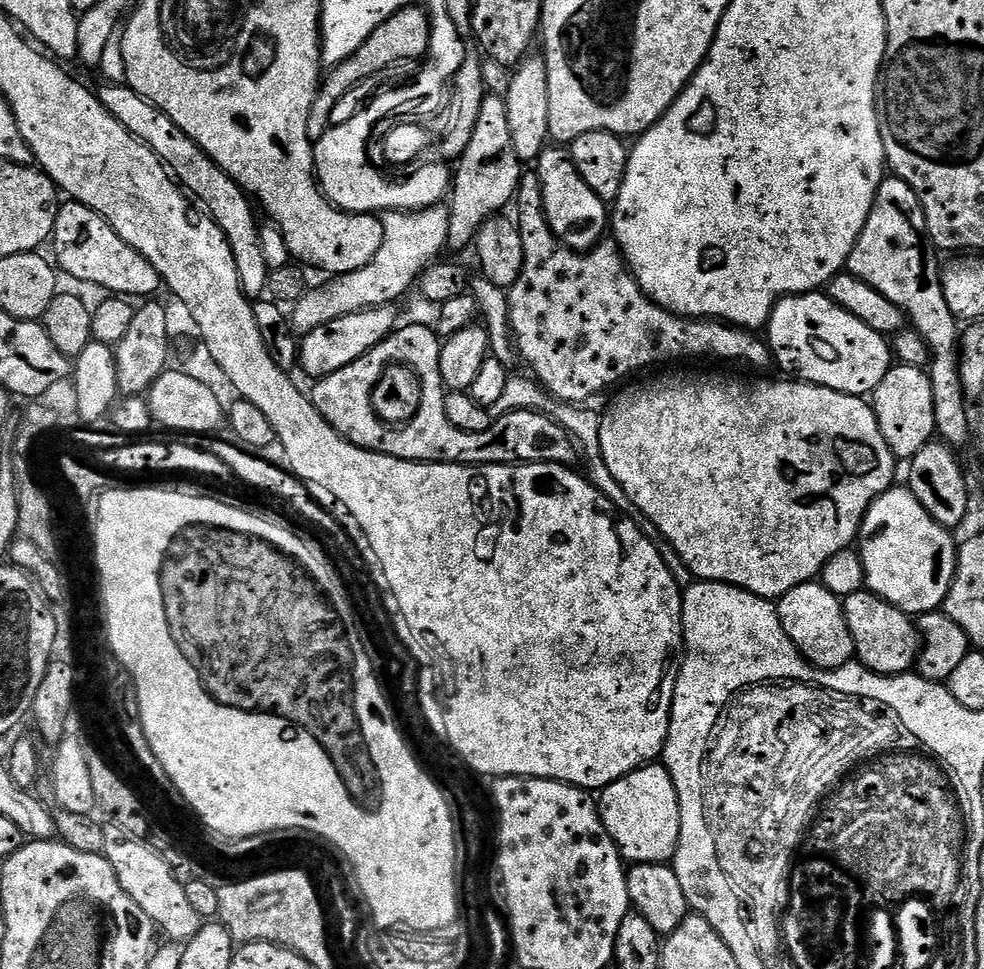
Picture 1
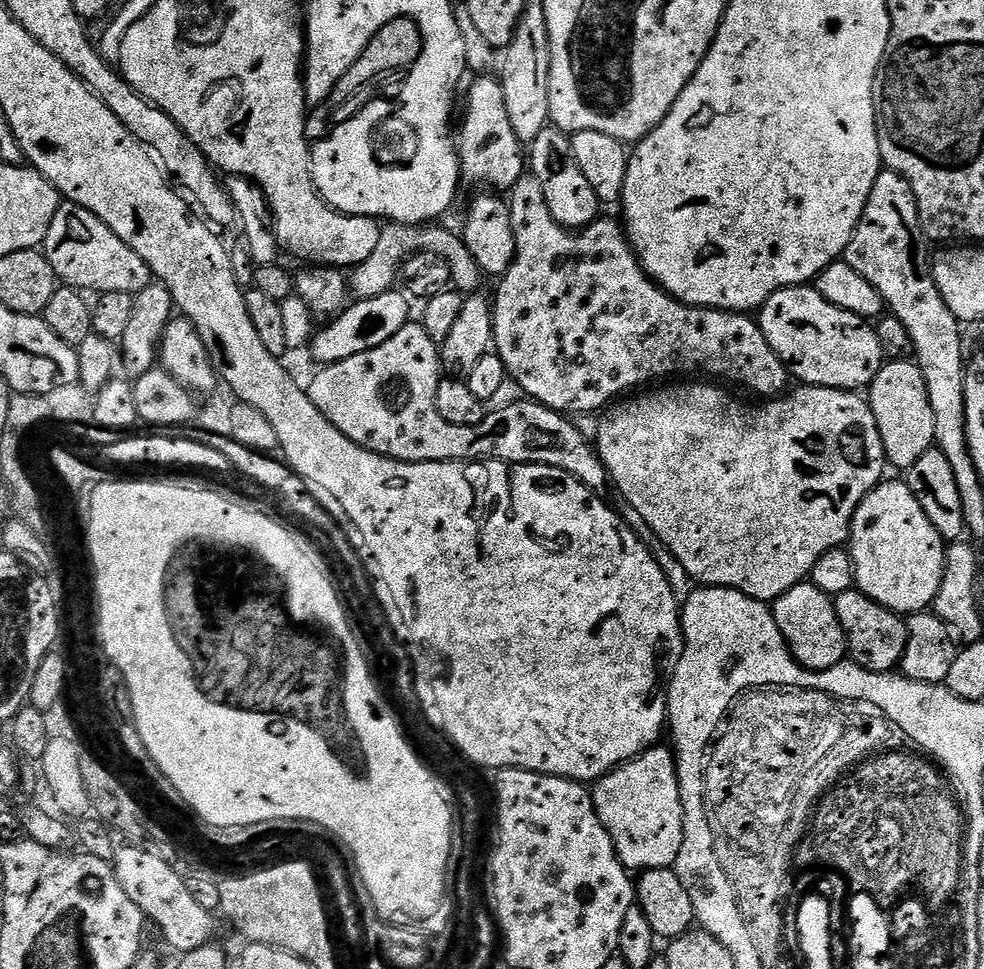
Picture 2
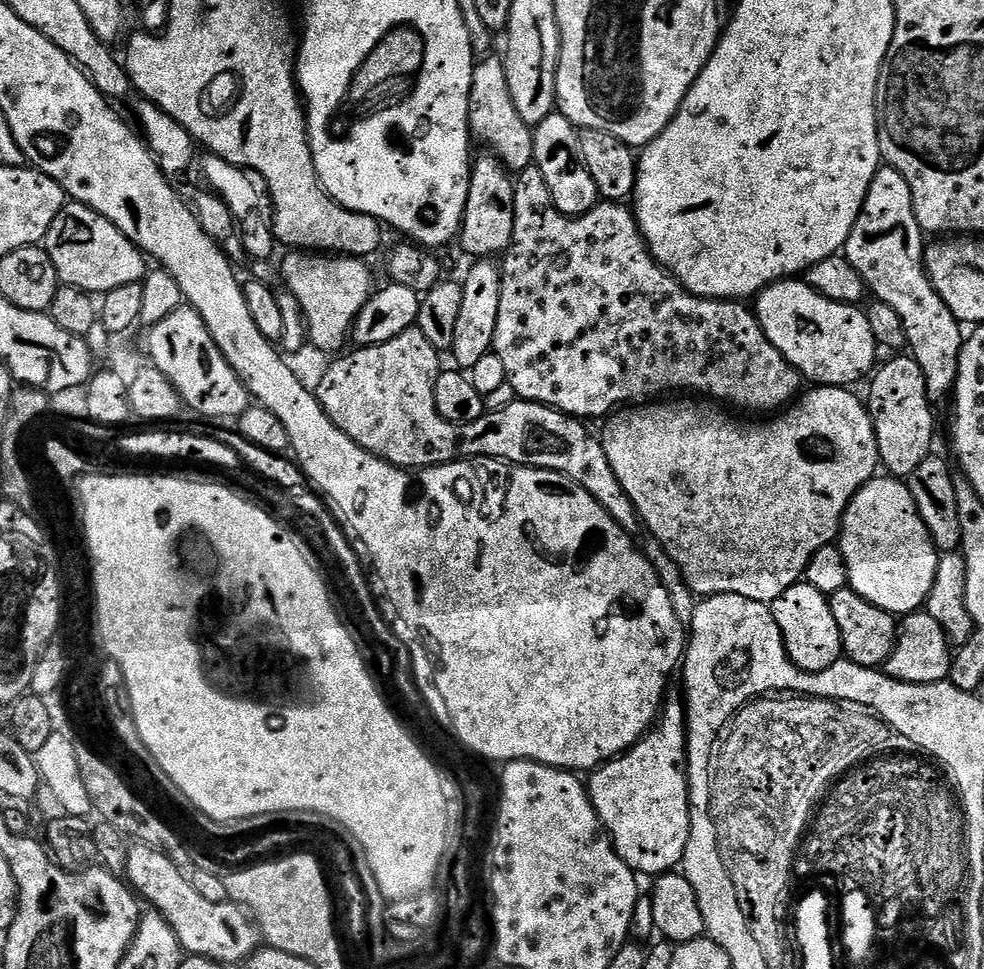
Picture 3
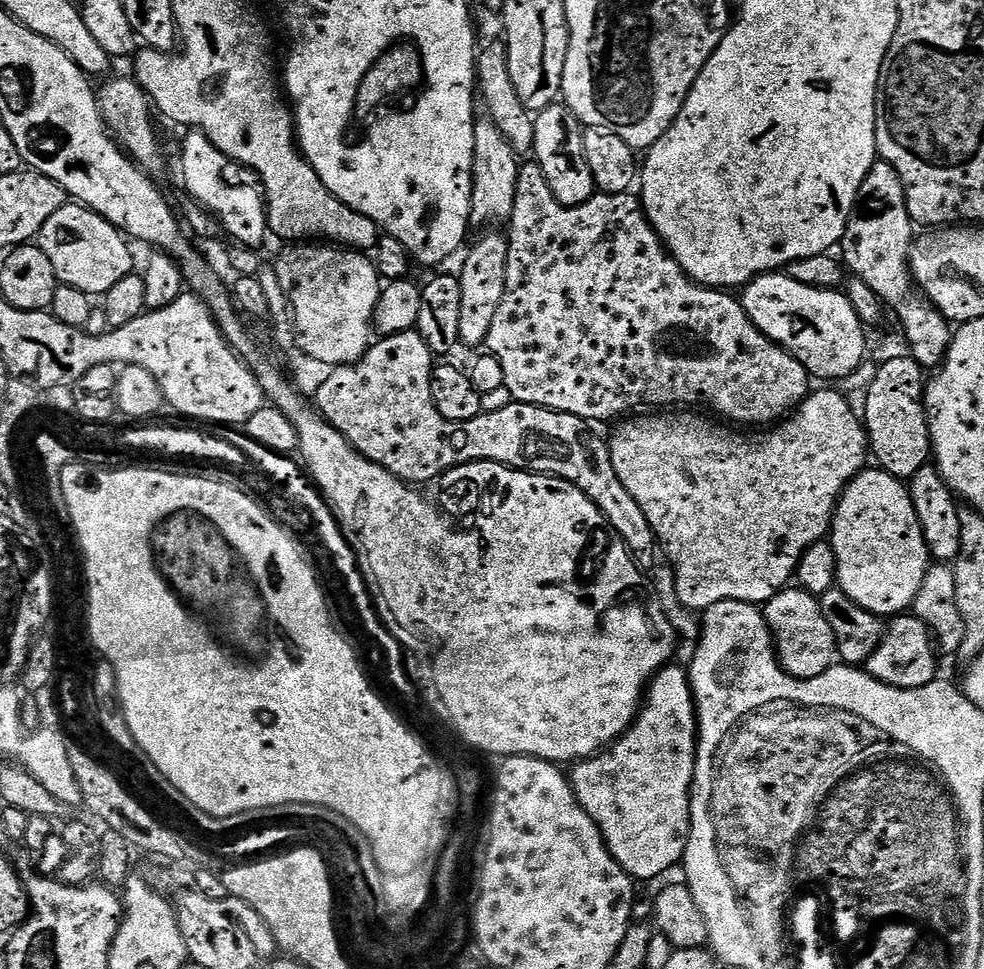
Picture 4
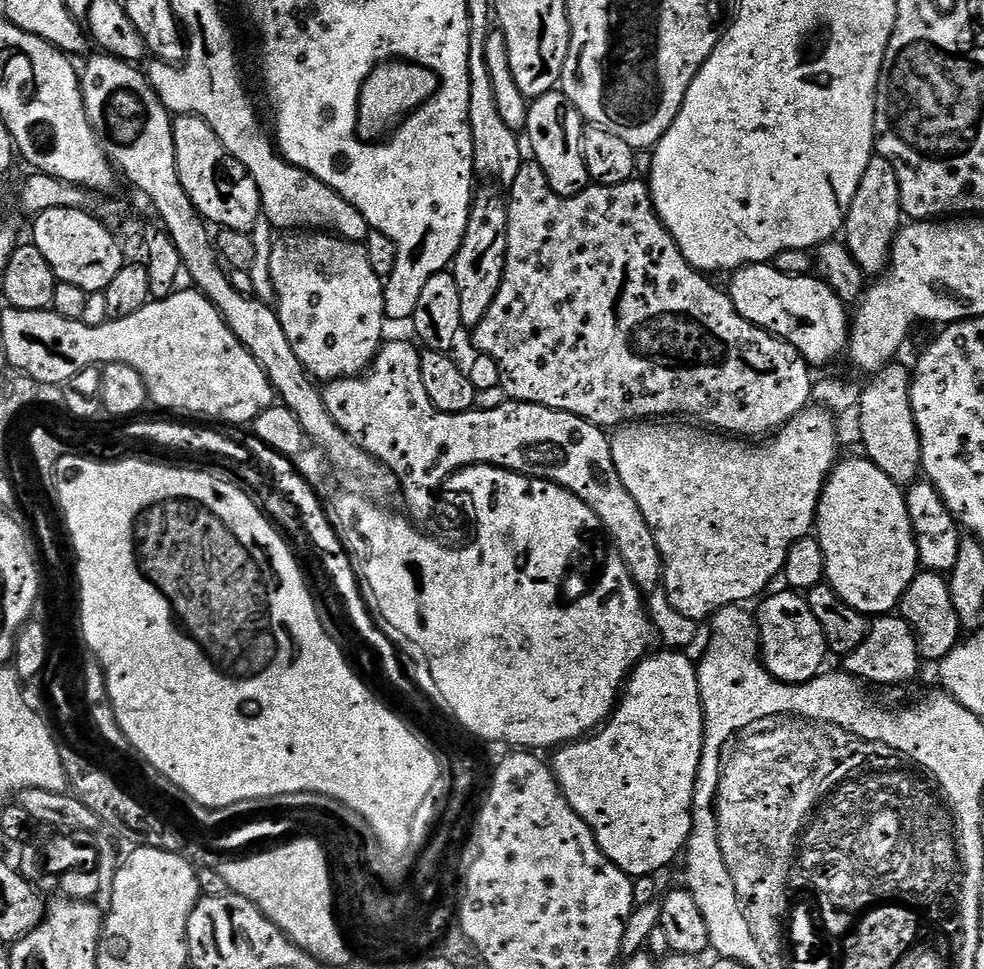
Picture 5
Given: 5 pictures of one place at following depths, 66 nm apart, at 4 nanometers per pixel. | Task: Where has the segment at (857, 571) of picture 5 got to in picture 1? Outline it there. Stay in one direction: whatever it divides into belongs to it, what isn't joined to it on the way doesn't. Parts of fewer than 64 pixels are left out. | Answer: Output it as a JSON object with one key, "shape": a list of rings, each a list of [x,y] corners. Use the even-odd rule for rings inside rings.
{"shape":[[[893,486],[877,498],[868,507],[868,513],[860,527],[858,551],[864,567],[864,583],[870,591],[909,614],[935,612],[941,607],[946,594],[952,585],[956,573],[956,553],[958,545],[953,540],[953,533],[942,527],[936,519],[926,511],[922,502],[914,498],[914,494],[904,486]]]}

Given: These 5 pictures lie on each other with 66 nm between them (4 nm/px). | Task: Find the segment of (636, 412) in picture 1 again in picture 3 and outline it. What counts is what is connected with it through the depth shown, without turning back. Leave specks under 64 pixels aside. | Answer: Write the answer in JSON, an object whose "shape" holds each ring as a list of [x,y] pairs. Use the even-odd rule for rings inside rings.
{"shape":[[[816,386],[811,390],[813,392],[806,393],[805,391],[787,411],[780,414],[785,414],[785,416],[780,416],[777,420],[768,420],[765,424],[747,424],[744,420],[735,420],[730,413],[720,409],[723,407],[712,402],[699,404],[696,401],[699,399],[696,398],[672,400],[669,404],[644,402],[639,406],[625,407],[607,417],[608,425],[604,428],[604,436],[602,435],[606,458],[622,490],[631,498],[633,506],[636,507],[643,527],[649,528],[647,531],[656,536],[658,542],[665,548],[666,554],[678,564],[686,586],[696,598],[718,594],[742,594],[742,598],[754,598],[754,602],[771,605],[773,600],[786,594],[790,586],[801,583],[810,558],[818,554],[822,546],[833,543],[839,537],[840,525],[844,522],[844,515],[854,494],[858,494],[858,490],[877,475],[876,468],[881,467],[880,451],[876,441],[876,431],[872,425],[872,413],[868,411],[865,401],[855,397],[844,386]]]}

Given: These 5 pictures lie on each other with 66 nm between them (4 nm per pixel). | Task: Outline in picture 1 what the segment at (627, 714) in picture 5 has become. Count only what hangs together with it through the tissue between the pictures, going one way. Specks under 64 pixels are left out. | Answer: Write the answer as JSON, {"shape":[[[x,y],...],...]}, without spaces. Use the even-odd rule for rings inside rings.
{"shape":[[[663,763],[645,764],[618,782],[606,786],[598,796],[600,817],[616,843],[621,857],[632,864],[668,864],[678,846],[678,793]]]}

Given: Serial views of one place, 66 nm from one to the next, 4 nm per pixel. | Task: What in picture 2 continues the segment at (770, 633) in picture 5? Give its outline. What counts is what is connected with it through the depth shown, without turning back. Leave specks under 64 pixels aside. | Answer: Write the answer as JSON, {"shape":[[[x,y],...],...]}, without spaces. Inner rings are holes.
{"shape":[[[811,582],[795,584],[793,588],[786,590],[786,594],[782,594],[774,601],[771,610],[778,622],[778,630],[782,630],[784,640],[792,651],[792,657],[802,667],[812,672],[825,672],[830,670],[830,666],[838,666],[848,656],[848,640],[844,637],[833,597],[815,588]]]}

